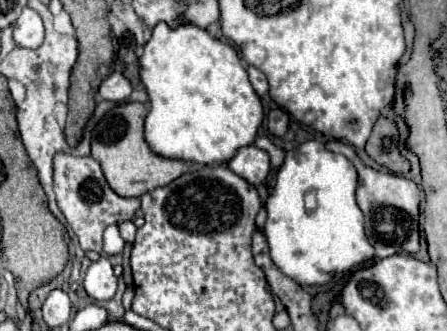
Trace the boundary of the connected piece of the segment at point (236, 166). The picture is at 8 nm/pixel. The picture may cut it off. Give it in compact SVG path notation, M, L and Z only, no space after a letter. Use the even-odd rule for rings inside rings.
M249 145L237 151L237 155L227 163L227 167L239 177L243 177L249 185L257 187L263 185L269 177L269 155L255 145Z

